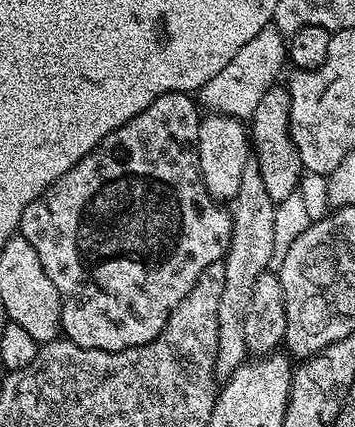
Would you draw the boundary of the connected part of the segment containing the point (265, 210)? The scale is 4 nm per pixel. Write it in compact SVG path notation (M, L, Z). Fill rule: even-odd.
M250 158L244 165L244 178L240 180L240 193L232 201L232 237L224 260L224 293L220 297L220 329L216 349L214 374L225 381L241 363L247 362L248 352L244 345L244 321L248 317L248 305L252 302L252 289L263 273L270 270L272 249L275 248L276 207L268 189L264 189L264 177L260 175L258 162Z

